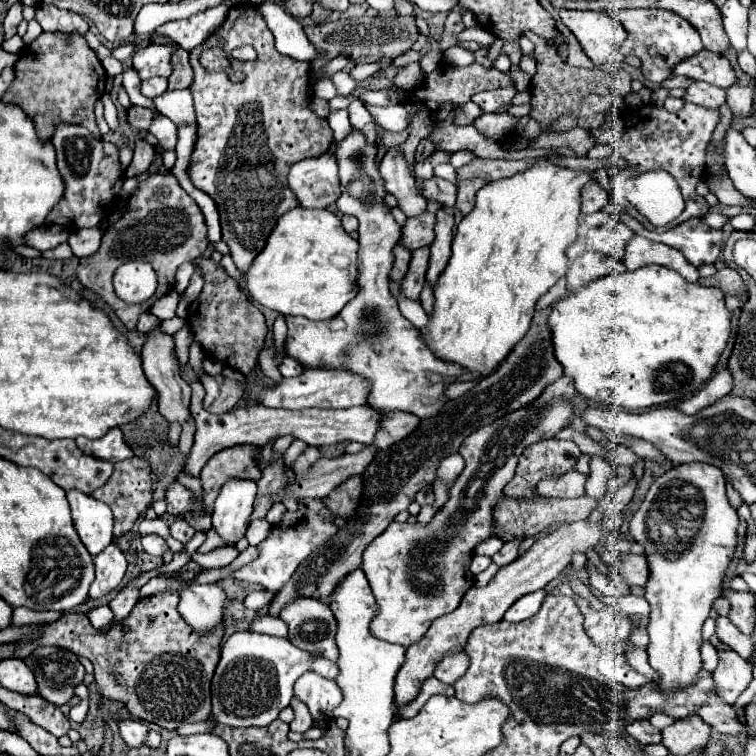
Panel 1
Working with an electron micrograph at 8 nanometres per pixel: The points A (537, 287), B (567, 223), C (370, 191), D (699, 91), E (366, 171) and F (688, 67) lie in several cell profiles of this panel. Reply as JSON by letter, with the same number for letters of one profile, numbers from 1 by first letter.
{"A":1,"B":1,"C":2,"D":3,"E":2,"F":4}

